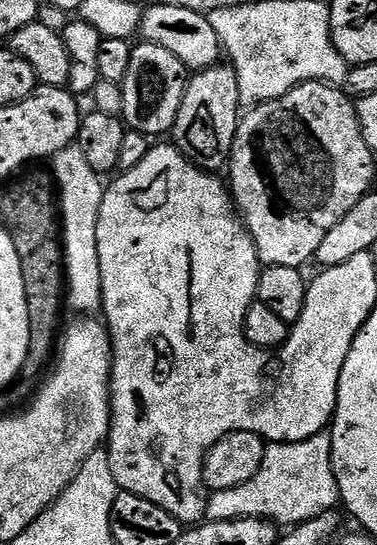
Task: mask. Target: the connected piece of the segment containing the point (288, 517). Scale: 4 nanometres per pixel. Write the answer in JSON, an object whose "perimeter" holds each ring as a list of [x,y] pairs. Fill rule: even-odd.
{"perimeter":[[[324,432],[300,442],[272,441],[261,468],[257,468],[257,476],[253,476],[253,480],[245,480],[245,484],[237,488],[214,491],[207,499],[206,517],[212,522],[265,518],[280,527],[294,528],[300,522],[332,513],[339,505],[337,476],[331,459],[331,435]]]}

